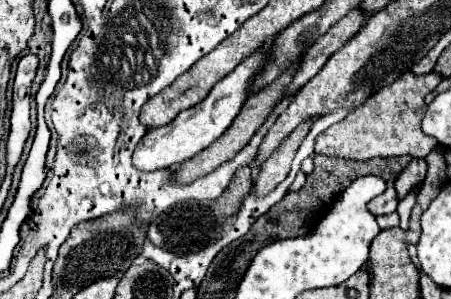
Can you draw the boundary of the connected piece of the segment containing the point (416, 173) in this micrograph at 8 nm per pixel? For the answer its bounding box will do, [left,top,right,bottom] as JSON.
[394,159,427,199]

